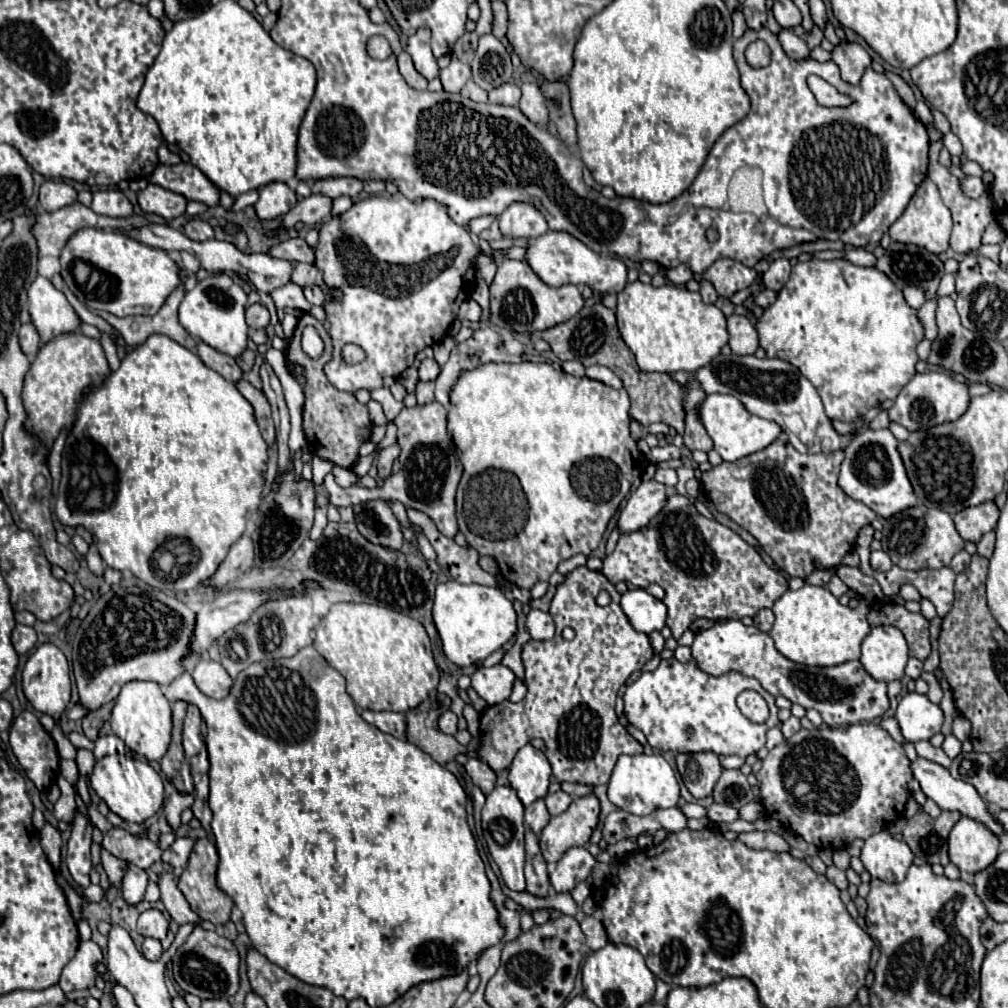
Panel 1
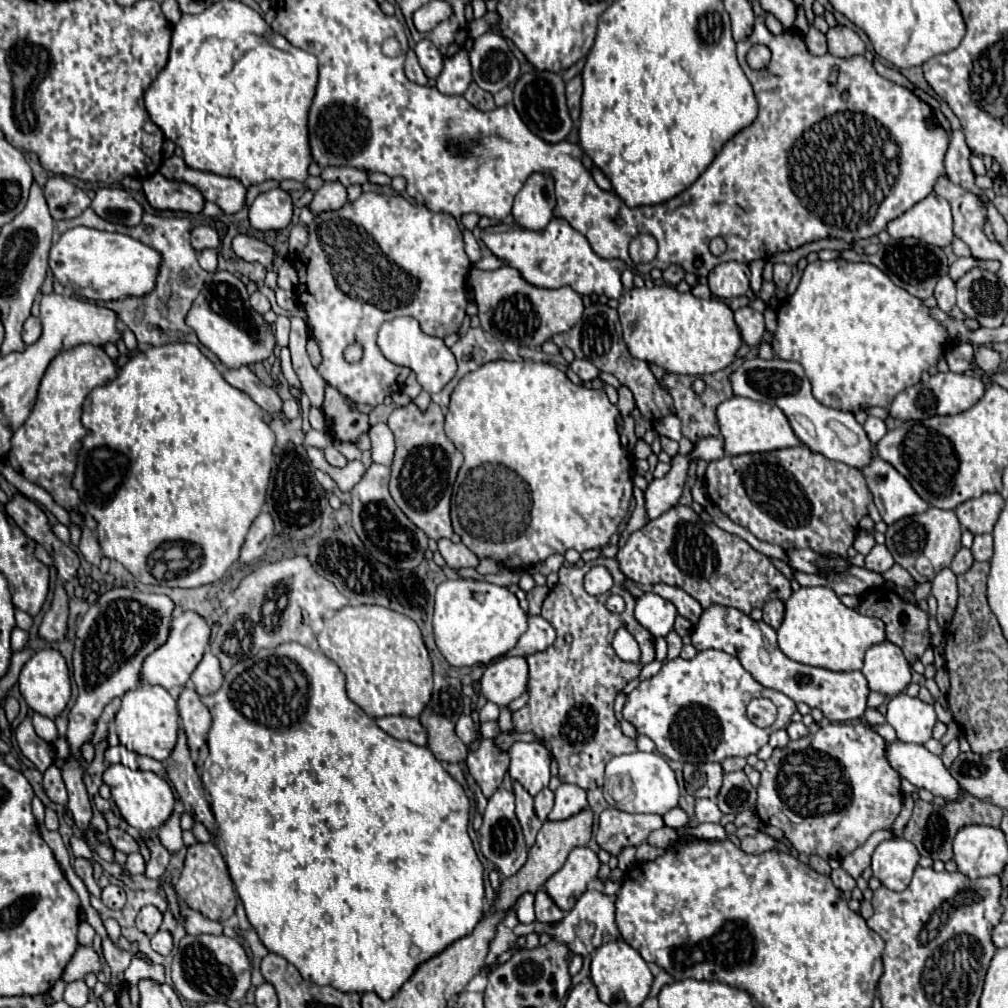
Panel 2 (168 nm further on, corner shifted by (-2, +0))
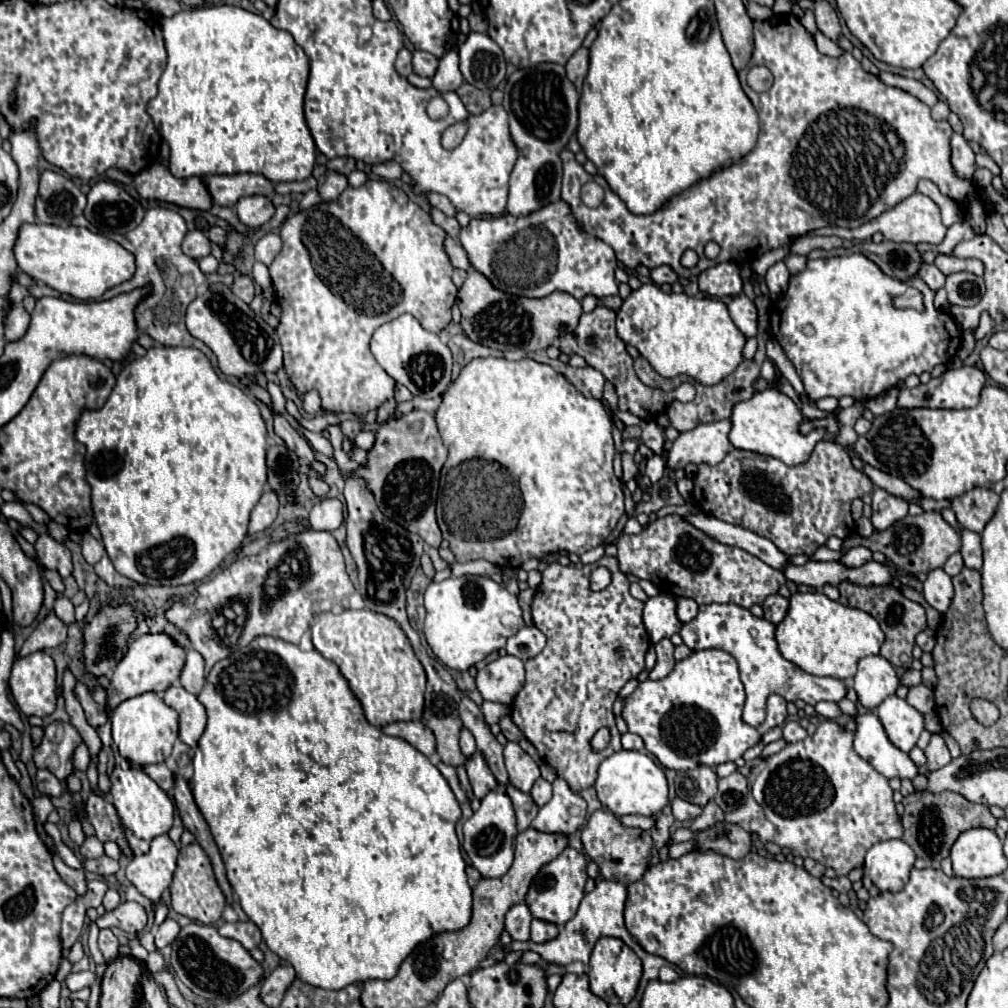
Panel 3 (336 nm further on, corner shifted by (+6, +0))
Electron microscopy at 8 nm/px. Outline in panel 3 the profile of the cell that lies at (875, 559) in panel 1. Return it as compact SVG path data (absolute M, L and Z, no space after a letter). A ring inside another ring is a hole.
M859 545L859 547L849 549L849 551L841 557L841 561L843 561L847 567L861 567L861 565L873 561L873 553L871 553L871 549Z

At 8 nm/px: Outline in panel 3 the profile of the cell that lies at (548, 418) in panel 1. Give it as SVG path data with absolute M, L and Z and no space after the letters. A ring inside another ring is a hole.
M504 351L504 356L473 359L465 365L459 377L449 385L443 393L443 403L437 409L437 427L445 447L449 449L449 457L441 471L441 497L439 497L439 527L443 531L443 539L449 541L451 551L455 553L459 563L485 559L499 567L517 567L527 559L541 557L549 551L567 549L569 553L583 555L585 551L603 545L609 533L615 529L619 517L625 513L625 495L621 491L621 483L613 473L613 435L611 435L611 421L603 407L603 403L595 397L585 397L579 393L561 373L553 367L543 365L530 359L523 351Z

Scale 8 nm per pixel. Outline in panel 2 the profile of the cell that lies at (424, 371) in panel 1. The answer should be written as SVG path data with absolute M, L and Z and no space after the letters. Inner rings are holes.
M397 317L397 319L385 321L379 329L377 345L379 345L381 353L391 363L401 365L401 367L409 367L417 375L419 385L431 395L439 393L455 377L455 371L457 371L455 355L451 353L451 349L439 337L425 335L419 329L419 323L415 321L415 317Z

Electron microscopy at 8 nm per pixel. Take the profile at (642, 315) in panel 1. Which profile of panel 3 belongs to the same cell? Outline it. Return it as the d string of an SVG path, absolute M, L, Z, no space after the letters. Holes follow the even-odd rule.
M645 283L623 301L617 311L617 335L633 345L661 377L689 375L703 385L715 385L739 365L745 335L729 317L727 305L711 297L663 293L655 283Z

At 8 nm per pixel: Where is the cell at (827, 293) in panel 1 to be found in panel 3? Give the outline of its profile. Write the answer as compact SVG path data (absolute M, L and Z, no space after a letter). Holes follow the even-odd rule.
M861 253L809 261L805 271L791 277L789 289L783 297L783 309L779 311L779 325L773 337L779 341L783 353L793 363L805 385L805 393L811 399L841 399L849 395L855 401L867 401L891 387L897 387L897 383L905 381L905 377L931 371L935 365L947 363L955 355L955 347L959 349L961 345L959 325L955 325L951 315L933 307L935 293L931 293L931 289L927 289L919 277L915 277L913 287L921 291L925 309L897 309L893 299L905 293L905 285L891 281L891 277L887 277L873 261L867 261L867 257Z

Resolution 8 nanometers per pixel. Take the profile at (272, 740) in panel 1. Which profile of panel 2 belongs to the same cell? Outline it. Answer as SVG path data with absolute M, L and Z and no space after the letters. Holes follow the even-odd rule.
M283 643L275 649L261 649L257 655L251 655L251 657L245 657L243 661L239 661L239 665L233 665L227 673L225 673L225 679L223 679L223 685L217 693L213 695L207 695L207 697L201 697L201 701L207 705L207 709L211 711L213 715L213 725L209 729L209 737L207 737L207 745L209 745L209 757L205 761L205 773L203 773L203 785L205 789L209 791L211 795L211 811L215 815L215 821L219 825L219 837L221 841L225 843L225 859L227 859L227 867L229 867L229 875L231 875L231 881L237 889L237 895L241 897L243 905L245 905L245 911L247 911L247 917L249 917L249 923L253 925L253 929L257 931L259 939L263 941L263 945L271 951L271 953L277 953L281 955L283 959L287 959L289 963L293 963L301 977L307 979L307 981L313 981L317 985L331 985L339 991L345 991L345 993L367 993L367 991L373 991L377 993L381 999L391 999L399 987L413 975L413 971L417 969L419 963L427 961L429 957L441 953L445 947L449 947L451 943L455 943L457 939L469 935L475 925L481 921L483 917L483 897L485 897L485 889L483 889L483 865L481 861L477 859L477 853L473 849L473 843L467 835L467 823L469 823L469 799L463 791L463 787L445 771L445 767L441 765L439 759L435 759L435 755L427 749L427 747L419 747L411 741L399 741L399 739L393 739L391 735L387 735L385 731L381 731L375 723L373 717L365 715L365 711L355 705L349 697L347 697L347 691L345 691L345 675L341 673L341 669L327 657L323 655L321 651L313 651L305 645L299 645L299 643Z

